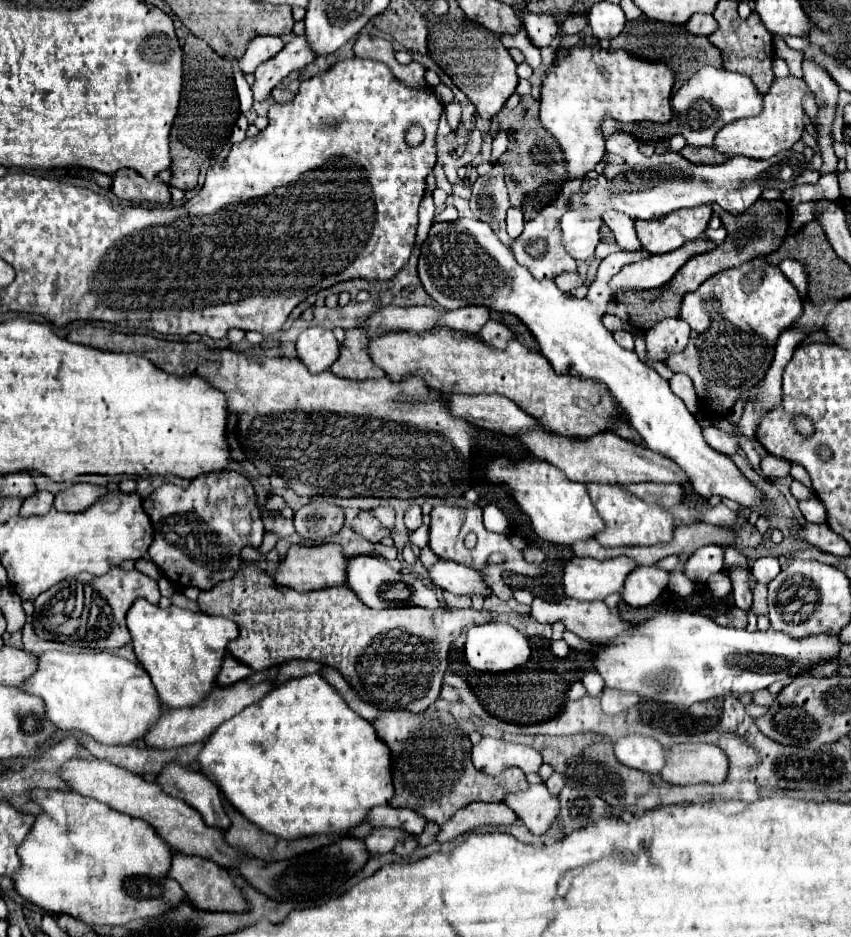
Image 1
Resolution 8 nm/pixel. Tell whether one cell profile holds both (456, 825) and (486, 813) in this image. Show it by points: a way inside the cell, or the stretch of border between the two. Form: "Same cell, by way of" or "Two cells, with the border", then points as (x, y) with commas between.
Same cell, by way of (471, 820)

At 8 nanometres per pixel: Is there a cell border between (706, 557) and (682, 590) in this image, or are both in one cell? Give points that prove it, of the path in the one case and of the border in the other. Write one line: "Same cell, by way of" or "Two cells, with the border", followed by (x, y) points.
Two cells, with the border (690, 555), (690, 558), (685, 562), (684, 567), (682, 567), (682, 573), (685, 576), (687, 576), (689, 580), (692, 580), (696, 584)

